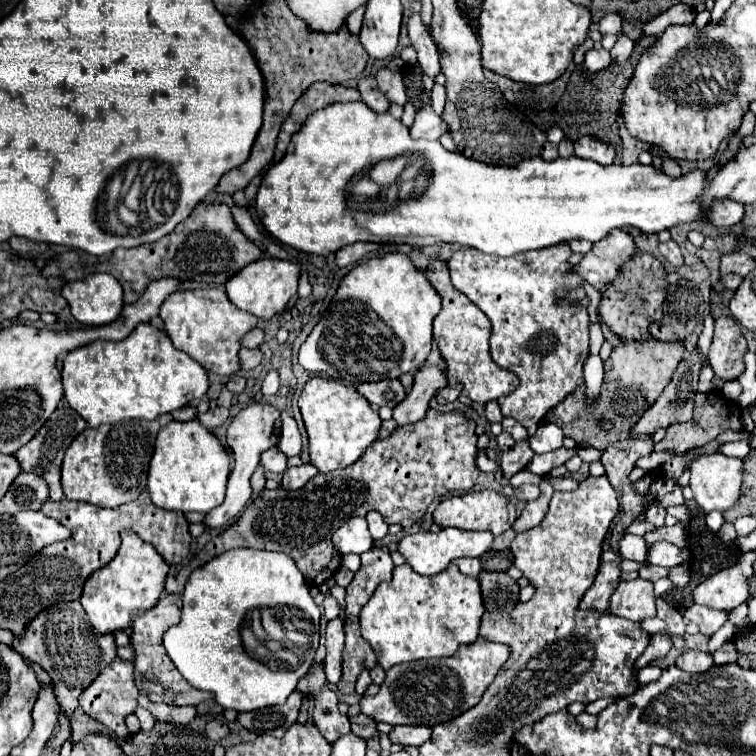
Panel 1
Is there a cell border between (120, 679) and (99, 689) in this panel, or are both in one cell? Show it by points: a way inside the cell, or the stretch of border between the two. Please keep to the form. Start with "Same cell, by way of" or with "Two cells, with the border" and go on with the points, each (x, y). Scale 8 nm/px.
Same cell, by way of (110, 685)

